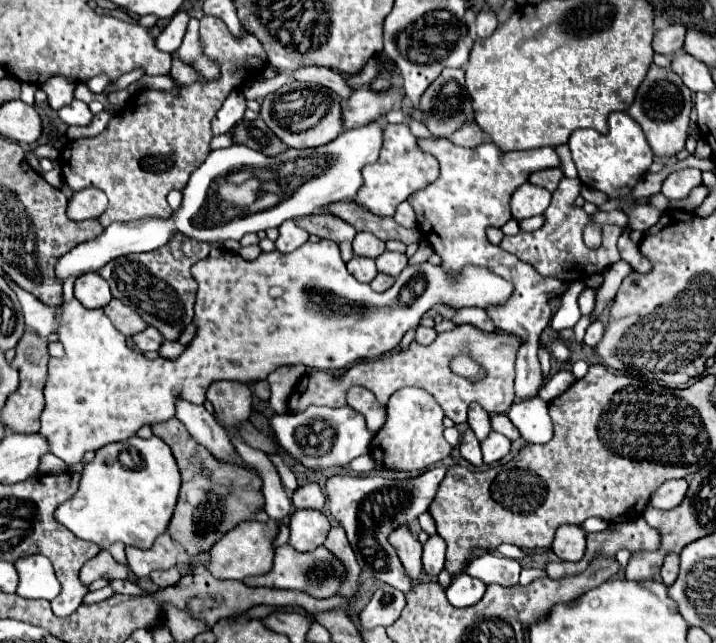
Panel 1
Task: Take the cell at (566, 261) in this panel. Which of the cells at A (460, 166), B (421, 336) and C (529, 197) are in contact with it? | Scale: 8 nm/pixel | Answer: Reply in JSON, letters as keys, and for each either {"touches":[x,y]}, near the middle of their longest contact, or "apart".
{"A":{"touches":[532,266]},"B":"apart","C":{"touches":[549,203]}}

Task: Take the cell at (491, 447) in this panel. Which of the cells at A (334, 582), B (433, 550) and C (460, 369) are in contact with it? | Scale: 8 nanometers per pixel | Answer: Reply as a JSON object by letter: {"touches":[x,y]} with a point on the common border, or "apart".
{"A":"apart","B":"apart","C":"apart"}

